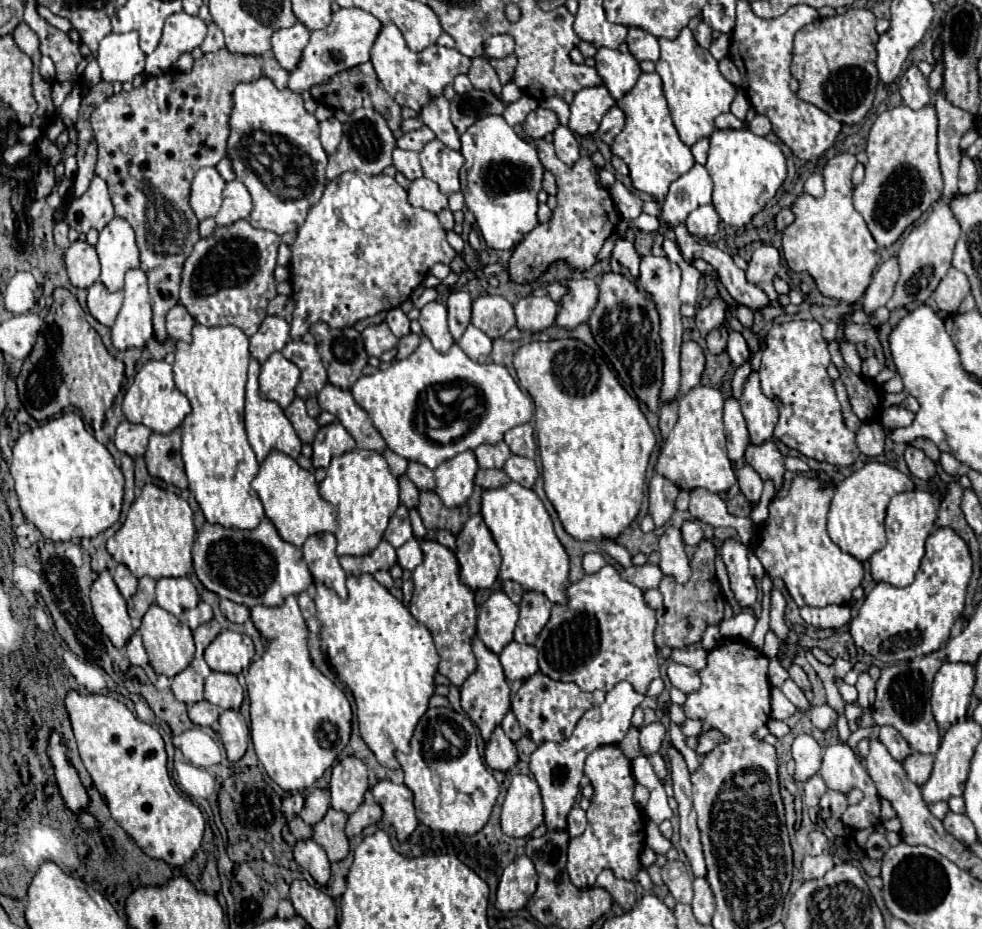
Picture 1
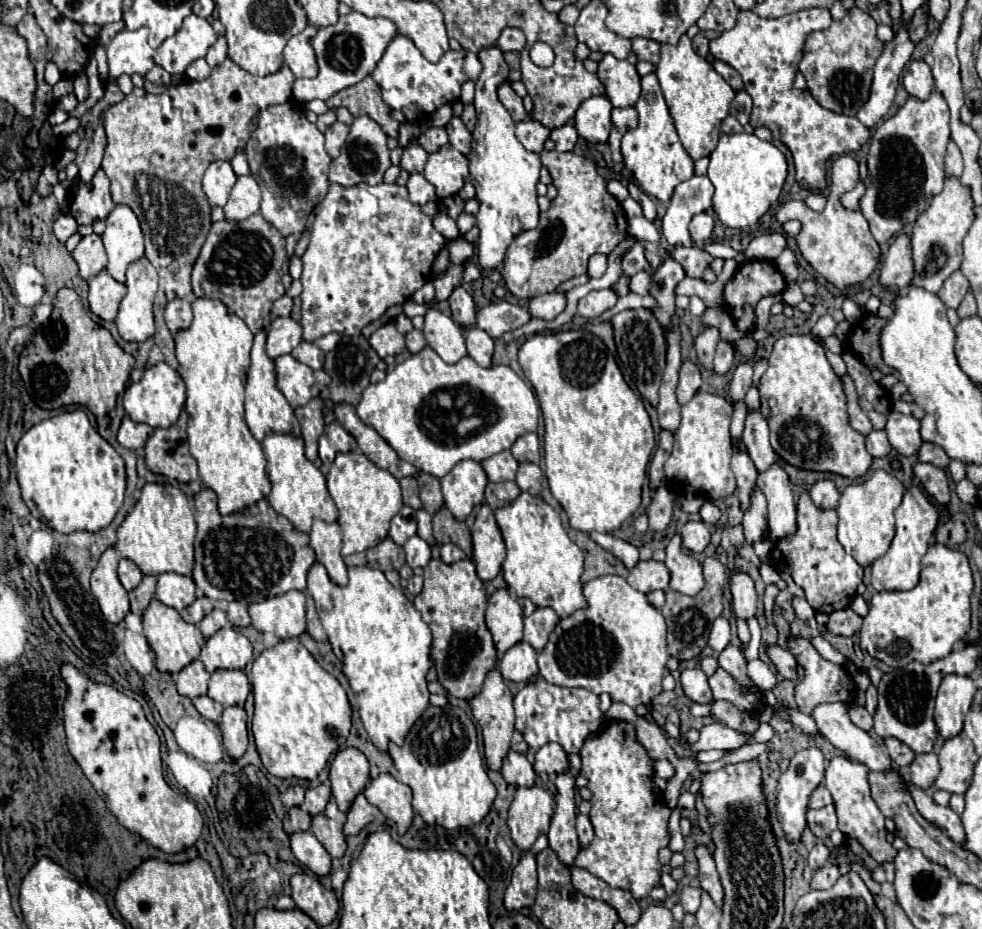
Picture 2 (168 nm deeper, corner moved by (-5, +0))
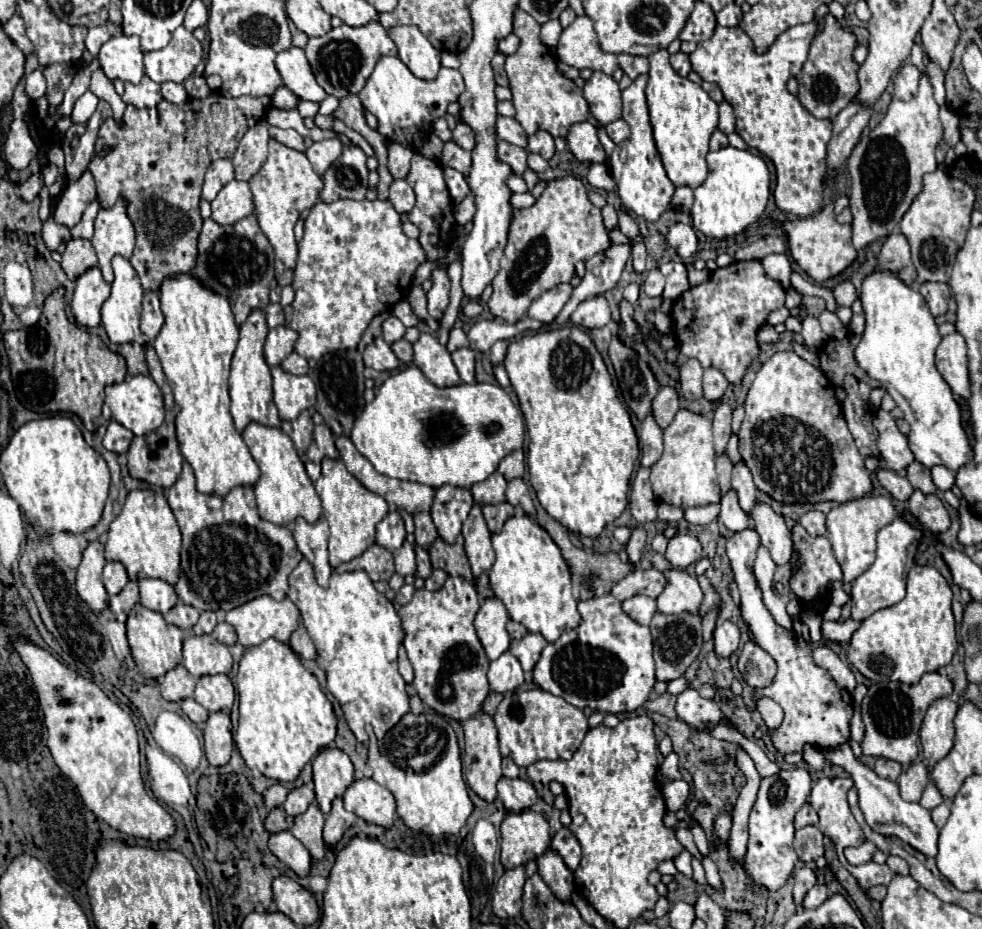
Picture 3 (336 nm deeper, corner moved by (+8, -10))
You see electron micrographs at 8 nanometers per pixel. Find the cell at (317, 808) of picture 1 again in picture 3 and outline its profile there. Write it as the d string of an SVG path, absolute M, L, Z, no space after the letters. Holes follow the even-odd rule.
M302 784L300 788L294 788L288 792L288 798L284 802L284 810L286 814L290 816L298 816L298 814L304 814L306 808L314 802L316 794L314 794L314 788L310 784Z

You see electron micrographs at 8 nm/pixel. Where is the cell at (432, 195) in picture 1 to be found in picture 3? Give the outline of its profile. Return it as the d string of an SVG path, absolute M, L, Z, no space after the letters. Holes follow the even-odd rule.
M394 180L390 184L390 202L396 208L396 212L404 214L410 212L414 208L414 190L410 188L410 184L406 180Z

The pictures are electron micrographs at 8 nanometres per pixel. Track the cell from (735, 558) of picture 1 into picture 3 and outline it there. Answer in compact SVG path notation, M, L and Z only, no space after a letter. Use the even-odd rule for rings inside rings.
M724 622L714 630L714 652L718 658L728 658L740 642L740 632L732 622Z

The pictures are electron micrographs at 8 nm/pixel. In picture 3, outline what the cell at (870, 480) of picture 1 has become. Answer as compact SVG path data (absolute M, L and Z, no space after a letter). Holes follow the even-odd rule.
M868 494L844 504L838 504L836 508L830 510L826 518L828 526L828 540L834 548L834 556L844 572L844 582L856 580L862 572L866 572L872 562L874 562L874 552L876 552L876 534L880 528L888 526L896 518L896 510L886 496L878 494Z

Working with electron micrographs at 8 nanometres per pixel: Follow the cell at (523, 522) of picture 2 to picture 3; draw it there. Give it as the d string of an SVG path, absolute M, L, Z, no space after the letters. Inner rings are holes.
M518 514L504 524L500 534L492 536L492 544L494 544L494 552L496 552L496 562L490 570L490 586L496 594L496 598L500 598L504 602L512 620L524 624L528 628L528 632L532 632L532 634L542 634L548 642L556 642L560 638L560 634L564 634L580 624L580 614L576 610L578 600L572 596L570 570L566 566L566 560L564 560L560 548L554 544L550 534L540 524L530 520L526 514Z

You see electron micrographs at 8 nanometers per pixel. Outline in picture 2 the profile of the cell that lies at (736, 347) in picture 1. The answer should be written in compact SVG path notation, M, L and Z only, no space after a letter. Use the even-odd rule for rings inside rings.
M741 362L739 366L735 366L733 378L731 378L731 384L729 384L729 394L731 394L733 402L745 398L749 386L753 384L751 378L753 378L753 366L751 366L751 362Z

